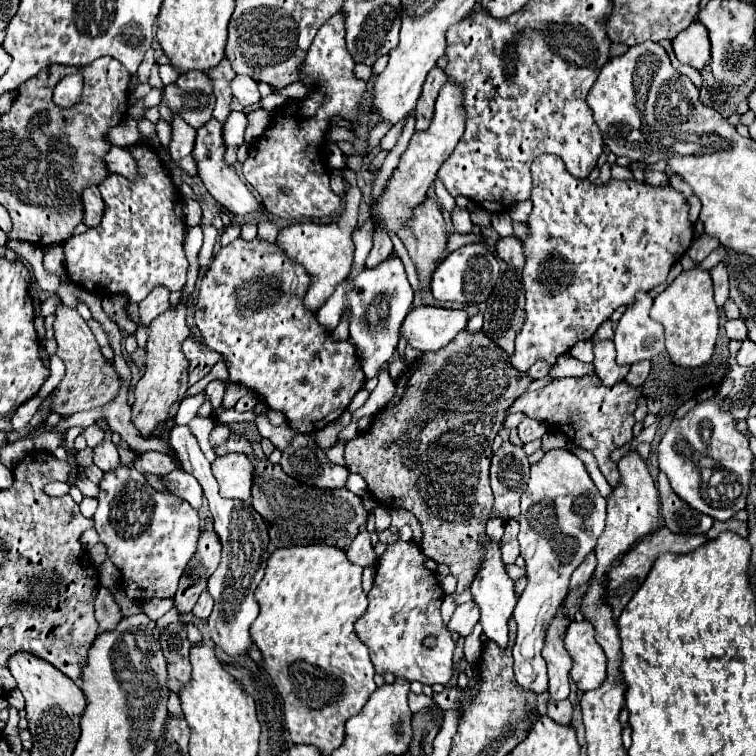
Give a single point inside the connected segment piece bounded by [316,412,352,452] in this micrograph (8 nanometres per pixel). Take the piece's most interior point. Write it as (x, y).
(325, 438)

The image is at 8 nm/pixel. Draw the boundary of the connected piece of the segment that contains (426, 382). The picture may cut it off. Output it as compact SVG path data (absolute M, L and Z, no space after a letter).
M462 330L442 350L424 352L420 360L410 364L396 380L394 398L374 414L372 428L346 444L348 470L366 480L370 496L386 508L406 508L420 520L424 532L420 546L428 558L450 566L452 576L460 580L456 594L466 590L468 582L472 582L480 564L482 546L486 544L484 530L494 500L488 482L492 440L504 422L506 410L526 392L530 382L530 376L516 372L508 364L508 354L496 348L482 330L474 334Z

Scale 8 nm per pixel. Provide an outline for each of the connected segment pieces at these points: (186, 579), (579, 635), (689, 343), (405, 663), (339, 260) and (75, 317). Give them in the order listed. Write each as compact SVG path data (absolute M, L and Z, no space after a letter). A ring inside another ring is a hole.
M202 532L198 540L198 552L190 560L184 576L180 578L180 588L174 596L174 606L180 614L192 612L198 596L206 590L208 578L220 564L220 540L214 532Z
M588 620L572 622L566 634L566 648L574 660L570 678L580 692L596 690L606 680L606 654L594 640L594 626Z
M692 268L678 274L674 282L654 298L650 318L664 326L666 350L674 364L682 368L696 368L708 362L718 338L718 308L714 304L710 272Z
M402 542L388 546L386 554L380 556L374 586L368 594L368 610L356 622L356 636L370 650L370 660L378 674L392 672L408 682L422 684L448 684L452 678L452 654L454 640L444 628L440 618L440 604L444 592L434 572L424 568L426 556L414 542ZM434 636L434 646L424 646L424 640Z
M348 167L343 168L342 173L350 186L344 196L344 212L340 214L340 218L332 224L314 224L314 222L292 224L280 232L276 242L294 262L300 262L312 276L312 286L304 298L304 304L310 310L318 310L328 300L328 296L332 296L332 288L336 288L336 284L350 274L352 262L354 262L352 232L358 224L358 204L362 194L360 194L360 188L356 186L356 173Z
M60 304L54 316L56 316L54 338L58 342L58 356L66 364L66 374L56 386L56 390L52 392L52 412L60 416L70 416L76 412L84 412L84 410L92 410L108 404L118 394L118 388L120 388L120 378L114 366L106 364L94 334L90 332L88 324L74 308Z

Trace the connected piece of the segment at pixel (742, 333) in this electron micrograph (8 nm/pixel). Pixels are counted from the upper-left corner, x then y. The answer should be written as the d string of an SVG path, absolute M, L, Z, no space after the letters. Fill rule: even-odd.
M736 318L736 320L728 320L726 322L726 336L730 338L730 340L746 340L746 326L744 326L744 322L740 320L740 318Z

